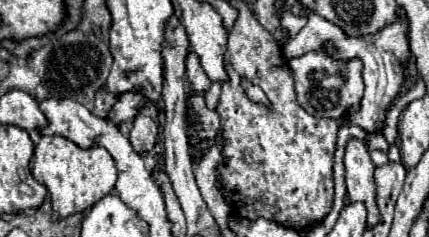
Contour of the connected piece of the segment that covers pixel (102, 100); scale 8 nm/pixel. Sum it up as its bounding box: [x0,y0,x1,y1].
[94,90,116,118]

